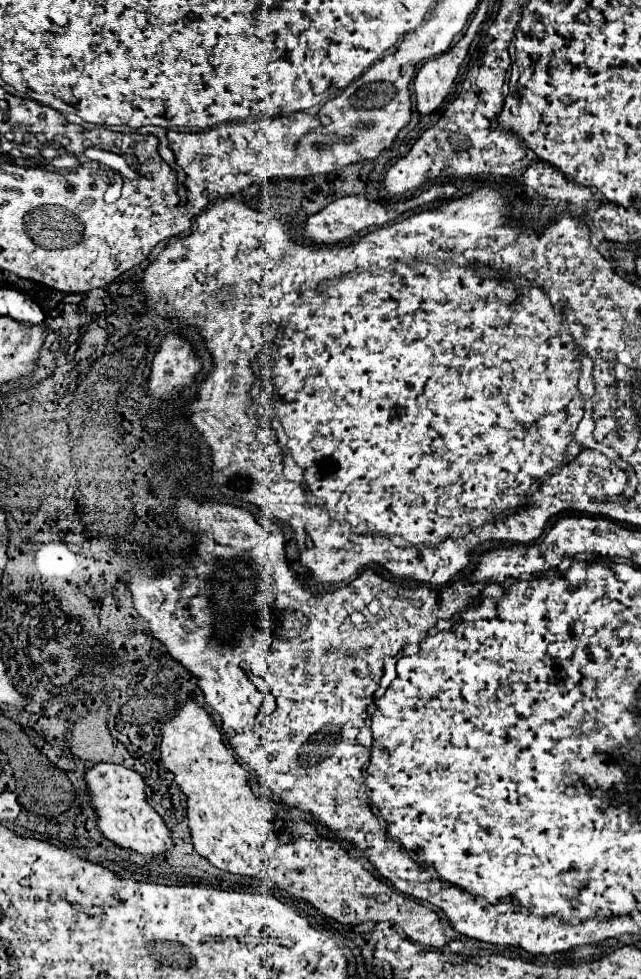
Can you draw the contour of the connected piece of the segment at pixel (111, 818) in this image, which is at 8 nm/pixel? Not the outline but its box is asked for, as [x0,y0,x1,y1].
[85,763,173,855]

